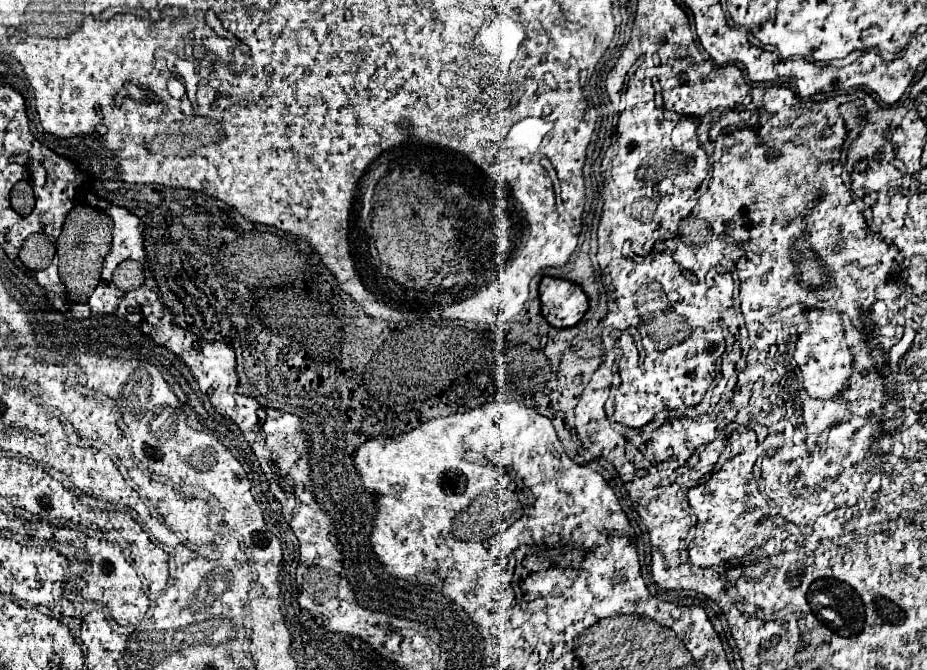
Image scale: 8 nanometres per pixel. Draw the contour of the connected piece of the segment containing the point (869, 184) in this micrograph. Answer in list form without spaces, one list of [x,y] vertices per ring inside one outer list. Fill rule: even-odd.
[[[888,163],[888,165],[880,165],[868,167],[868,164],[854,164],[855,170],[861,172],[852,172],[852,189],[856,193],[868,193],[870,191],[884,191],[898,189],[900,187],[907,188],[909,175],[903,175],[896,167]]]

